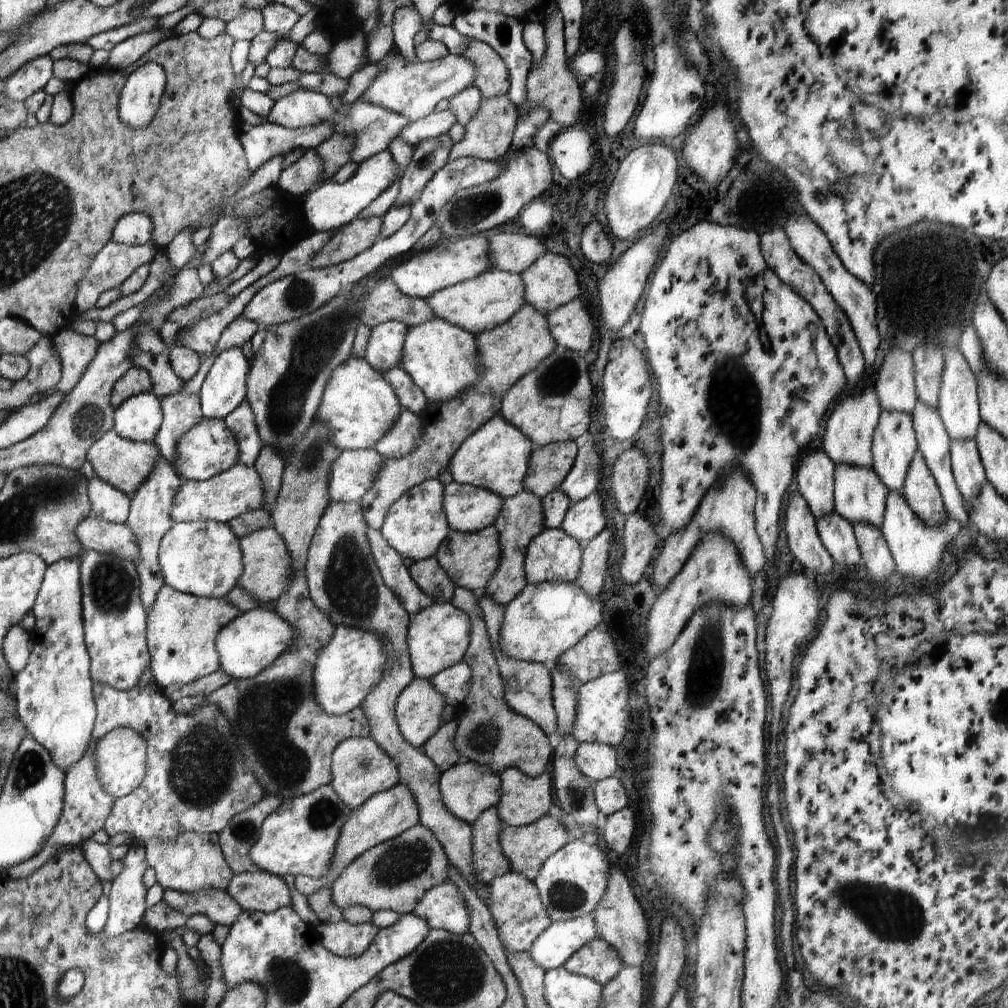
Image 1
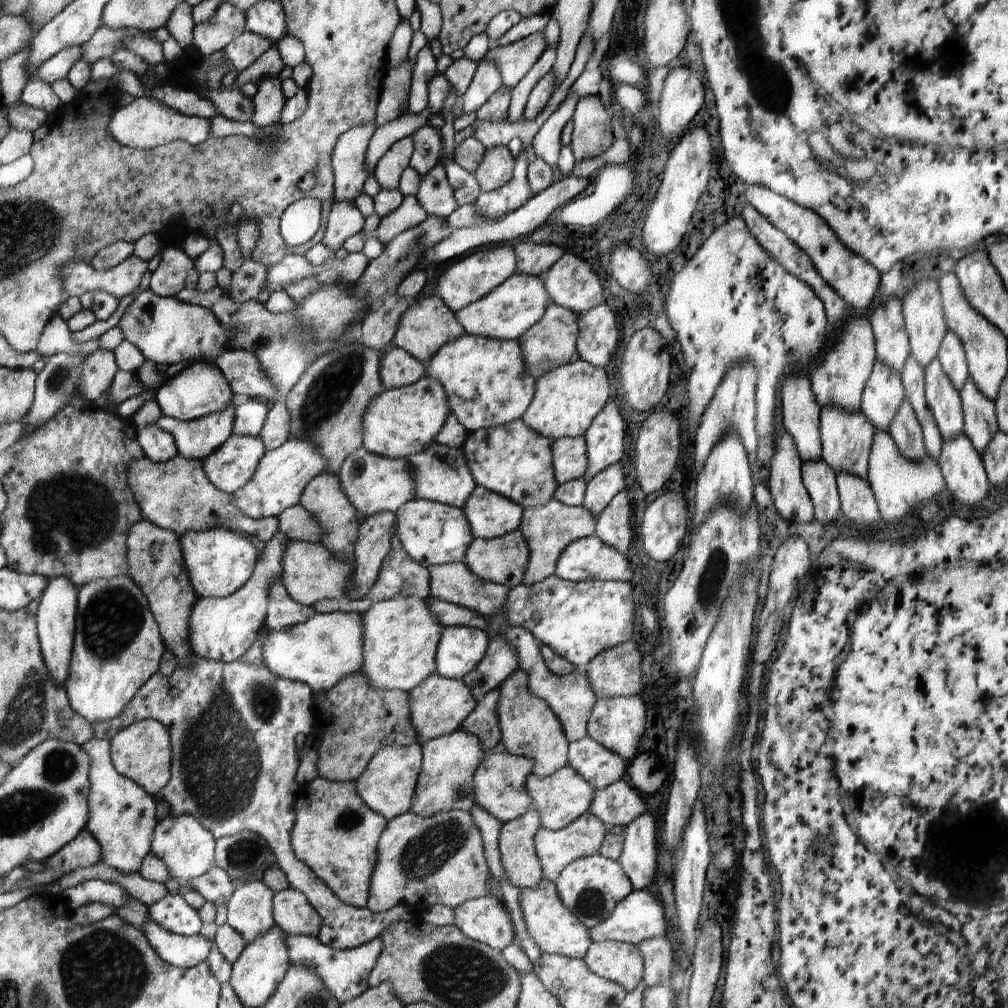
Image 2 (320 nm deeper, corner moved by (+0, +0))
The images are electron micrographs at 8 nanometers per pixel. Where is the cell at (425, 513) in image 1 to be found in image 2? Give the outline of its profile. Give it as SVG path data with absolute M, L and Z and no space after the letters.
M416 497L404 506L397 517L395 530L399 533L403 549L428 568L432 565L464 562L468 547L474 542L466 514L463 509L452 505Z

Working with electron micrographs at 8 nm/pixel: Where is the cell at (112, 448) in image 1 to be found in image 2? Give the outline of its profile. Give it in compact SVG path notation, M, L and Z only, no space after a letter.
M178 454L165 463L157 463L148 457L137 456L127 468L127 483L142 509L143 518L160 528L168 529L182 537L190 531L225 528L245 532L268 542L279 532L279 518L253 519L240 510L232 493L216 488L204 472L201 460L188 460Z

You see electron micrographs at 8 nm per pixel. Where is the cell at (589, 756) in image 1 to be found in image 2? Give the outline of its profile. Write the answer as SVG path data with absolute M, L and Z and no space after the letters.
M586 735L582 740L570 742L567 754L570 766L595 789L616 783L626 772L626 762L619 754Z

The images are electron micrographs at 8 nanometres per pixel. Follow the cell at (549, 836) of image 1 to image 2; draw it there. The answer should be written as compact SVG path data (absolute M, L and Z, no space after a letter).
M586 811L567 827L557 831L540 827L538 835L535 836L535 849L542 861L543 878L554 883L570 863L579 858L598 854L605 836L605 824L590 811Z

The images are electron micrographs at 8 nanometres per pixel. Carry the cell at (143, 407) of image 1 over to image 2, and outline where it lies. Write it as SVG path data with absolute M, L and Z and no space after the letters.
M159 425L138 427L138 442L145 457L157 463L165 463L179 454L175 438Z

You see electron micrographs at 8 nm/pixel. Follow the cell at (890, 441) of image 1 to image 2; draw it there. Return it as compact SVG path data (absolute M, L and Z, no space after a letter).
M877 360L864 387L859 408L875 430L889 432L890 423L905 396L901 374Z

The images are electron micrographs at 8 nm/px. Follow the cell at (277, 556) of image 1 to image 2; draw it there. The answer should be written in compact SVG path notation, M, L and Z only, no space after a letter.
M285 540L285 544L288 544L288 547L283 554L280 580L296 602L312 607L320 600L339 599L345 595L344 588L348 578L353 574L355 564L349 565L344 559L339 559L322 543Z

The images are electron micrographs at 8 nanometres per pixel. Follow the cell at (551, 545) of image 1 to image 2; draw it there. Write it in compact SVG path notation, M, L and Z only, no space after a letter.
M595 534L569 544L560 555L555 574L567 581L629 581L632 570L624 553L604 544Z

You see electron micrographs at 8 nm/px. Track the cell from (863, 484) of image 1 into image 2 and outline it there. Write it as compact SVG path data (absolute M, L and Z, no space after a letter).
M836 405L822 407L820 411L819 433L821 438L821 458L835 472L846 471L867 478L869 454L875 436L873 424L861 410L849 411Z

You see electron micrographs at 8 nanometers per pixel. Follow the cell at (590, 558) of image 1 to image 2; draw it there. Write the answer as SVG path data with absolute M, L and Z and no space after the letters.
M626 491L619 492L597 518L595 535L621 553L628 551L632 542L632 509Z

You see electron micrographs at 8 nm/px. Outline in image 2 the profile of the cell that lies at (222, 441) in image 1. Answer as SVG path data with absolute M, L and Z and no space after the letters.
M233 434L214 454L202 461L204 472L207 473L216 488L234 494L254 478L254 474L258 470L258 466L262 462L267 449L259 436Z

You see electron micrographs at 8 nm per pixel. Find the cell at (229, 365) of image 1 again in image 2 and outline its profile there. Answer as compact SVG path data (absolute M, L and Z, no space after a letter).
M235 404L224 409L224 412L214 413L193 421L181 421L166 415L162 415L154 424L167 430L178 444L179 454L188 460L207 459L216 450L223 446L234 434Z

